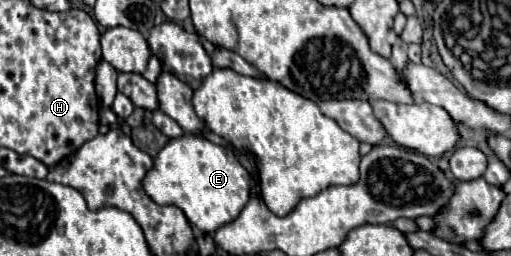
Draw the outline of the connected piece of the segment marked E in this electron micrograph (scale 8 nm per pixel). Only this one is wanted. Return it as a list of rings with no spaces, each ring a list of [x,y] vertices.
[[[184,134],[180,138],[172,138],[154,158],[154,166],[144,176],[142,186],[144,186],[144,192],[156,204],[178,206],[186,214],[186,218],[192,226],[196,226],[198,230],[208,232],[208,234],[214,232],[216,228],[224,226],[226,222],[234,220],[250,198],[250,176],[248,176],[246,168],[234,158],[234,154],[230,150],[226,150],[218,144],[212,144],[206,138],[194,136],[194,134]]]

